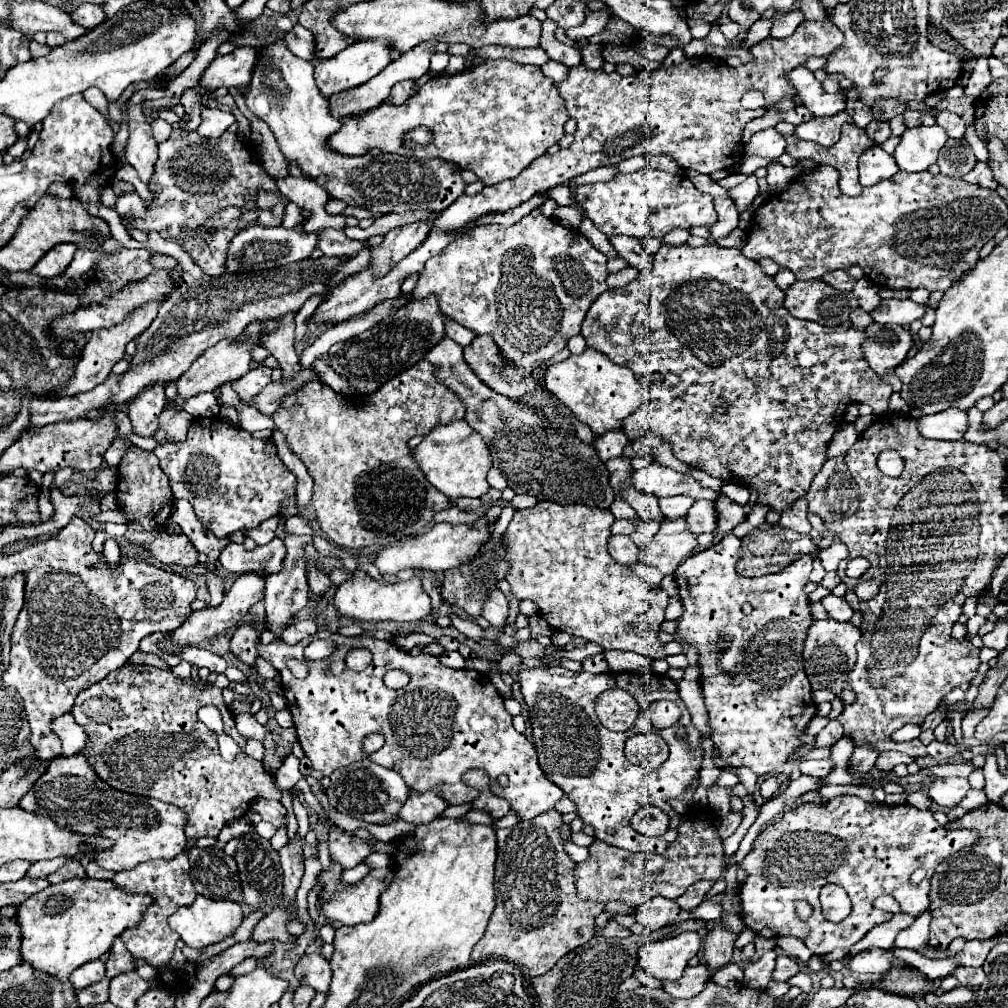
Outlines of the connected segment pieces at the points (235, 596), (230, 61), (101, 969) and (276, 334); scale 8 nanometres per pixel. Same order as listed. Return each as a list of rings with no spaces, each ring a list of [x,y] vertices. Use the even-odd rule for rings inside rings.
[[[242,574],[240,578],[236,578],[236,582],[232,584],[232,588],[228,592],[224,592],[224,600],[220,602],[220,606],[208,606],[204,610],[194,610],[188,620],[184,620],[176,630],[168,632],[160,642],[158,642],[158,648],[164,652],[164,654],[176,654],[180,652],[182,648],[186,646],[198,646],[202,642],[208,642],[220,634],[226,634],[228,630],[236,628],[236,624],[246,616],[248,608],[252,604],[256,604],[260,598],[264,596],[264,574]],[[168,644],[174,644],[176,650],[170,652],[168,650]]]
[[[244,46],[232,54],[216,54],[216,58],[208,64],[206,72],[202,72],[198,86],[206,90],[216,90],[220,86],[226,88],[242,88],[248,86],[252,78],[252,70],[256,64],[256,48]]]
[[[92,960],[80,968],[76,968],[70,974],[70,982],[74,986],[74,990],[84,990],[86,986],[92,986],[96,982],[100,982],[106,976],[106,966],[102,960]]]
[[[286,314],[284,330],[274,330],[272,334],[266,334],[262,346],[268,348],[270,354],[278,360],[284,380],[292,380],[300,372],[298,354],[294,350],[294,314]]]

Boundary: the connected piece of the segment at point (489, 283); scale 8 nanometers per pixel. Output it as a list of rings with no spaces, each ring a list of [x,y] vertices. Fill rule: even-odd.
[[[536,208],[536,210],[532,210],[528,216],[524,216],[524,218],[522,218],[518,224],[514,224],[514,226],[488,224],[488,226],[478,226],[476,230],[468,230],[468,234],[464,234],[464,238],[458,238],[456,242],[452,242],[452,246],[448,246],[448,250],[442,250],[440,254],[436,254],[436,258],[430,258],[430,260],[426,262],[424,270],[418,274],[418,282],[416,282],[416,288],[414,288],[414,292],[412,292],[412,298],[414,298],[414,300],[422,300],[422,298],[428,298],[428,296],[434,294],[434,296],[438,298],[440,310],[442,310],[446,316],[454,318],[456,322],[460,322],[464,328],[472,330],[472,332],[478,334],[478,336],[480,336],[480,334],[492,336],[492,340],[494,340],[496,346],[500,348],[500,356],[502,356],[506,362],[514,364],[514,366],[522,372],[522,378],[534,378],[534,380],[544,388],[544,380],[540,380],[540,376],[538,376],[536,372],[538,372],[538,370],[546,370],[546,368],[548,368],[546,362],[548,362],[556,352],[560,352],[560,350],[568,344],[568,340],[570,340],[572,336],[580,334],[580,326],[582,326],[582,322],[584,322],[584,318],[586,318],[586,312],[588,312],[592,300],[596,300],[596,298],[608,288],[608,284],[606,284],[606,276],[608,276],[606,262],[608,262],[608,258],[606,258],[600,250],[596,250],[578,230],[568,230],[568,228],[564,228],[564,226],[558,224],[554,218],[546,218],[546,216]]]

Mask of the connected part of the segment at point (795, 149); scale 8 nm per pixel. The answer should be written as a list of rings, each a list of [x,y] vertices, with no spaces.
[[[854,122],[842,126],[842,136],[840,140],[824,150],[814,150],[810,142],[794,142],[786,146],[786,152],[796,158],[810,158],[816,164],[830,164],[840,172],[840,190],[848,196],[856,196],[862,192],[862,186],[858,182],[858,158],[864,154],[868,148],[876,146],[872,138],[868,138],[866,130],[856,126]]]

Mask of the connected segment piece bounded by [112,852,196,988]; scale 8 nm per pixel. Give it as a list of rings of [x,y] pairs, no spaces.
[[[182,852],[172,860],[146,860],[138,866],[134,866],[132,870],[118,872],[112,882],[116,884],[116,888],[124,890],[126,894],[148,894],[148,896],[152,896],[152,904],[146,908],[140,924],[124,930],[120,934],[120,938],[134,958],[144,958],[150,966],[154,966],[158,970],[160,982],[164,986],[178,988],[180,978],[178,978],[178,974],[174,974],[174,970],[170,970],[170,960],[174,956],[176,942],[178,942],[180,936],[174,930],[170,930],[168,916],[172,914],[172,906],[186,906],[196,898],[196,890],[194,890],[192,880],[190,880],[188,856]]]

